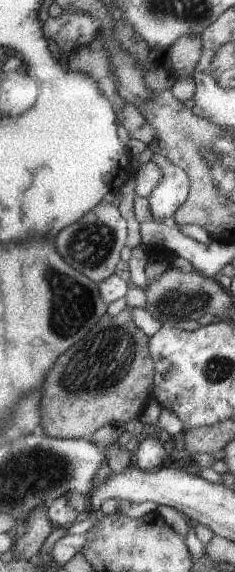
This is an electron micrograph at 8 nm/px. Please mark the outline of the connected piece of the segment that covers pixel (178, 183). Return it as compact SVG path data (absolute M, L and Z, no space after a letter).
M157 152L150 160L161 170L161 174L158 184L146 197L148 210L155 220L165 220L187 199L188 174Z

